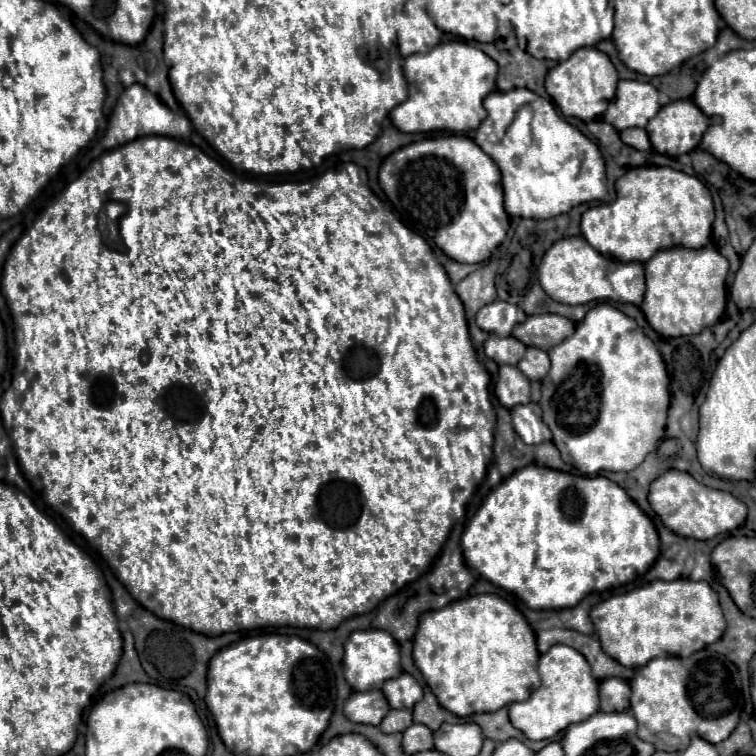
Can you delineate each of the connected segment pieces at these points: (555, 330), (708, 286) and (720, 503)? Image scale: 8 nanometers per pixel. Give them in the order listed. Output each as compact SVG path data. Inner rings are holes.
M531 315L523 323L513 329L515 339L525 343L527 347L539 347L549 351L551 347L559 345L575 331L575 323L561 315Z
M671 247L657 251L645 263L647 291L643 299L643 313L649 325L665 337L681 337L701 333L719 321L725 311L725 277L729 261L715 247Z
M677 469L665 471L651 483L649 503L651 503L653 511L661 517L665 527L669 527L677 535L693 537L693 539L701 539L701 541L713 539L719 533L737 529L739 525L743 525L743 521L747 517L747 505L743 501L739 501L737 497L733 497L727 491L719 491L719 489L711 489L707 485L701 485L689 473L677 471Z

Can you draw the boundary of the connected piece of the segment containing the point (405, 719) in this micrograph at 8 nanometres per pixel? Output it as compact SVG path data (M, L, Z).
M391 709L385 715L385 719L379 725L379 729L383 733L397 733L397 731L405 731L411 723L413 723L413 717L411 717L409 709Z

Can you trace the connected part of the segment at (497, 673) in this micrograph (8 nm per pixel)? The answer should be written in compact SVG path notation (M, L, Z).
M473 595L451 601L443 609L425 611L419 617L419 627L413 639L413 659L427 685L435 693L437 701L457 717L497 711L499 707L505 707L509 703L525 701L541 685L537 673L539 651L535 633L525 617L499 595Z

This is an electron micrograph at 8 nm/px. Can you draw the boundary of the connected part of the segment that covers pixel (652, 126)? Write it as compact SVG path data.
M681 99L661 107L645 129L657 153L677 157L693 151L699 145L707 125L707 117L697 105L691 99Z

